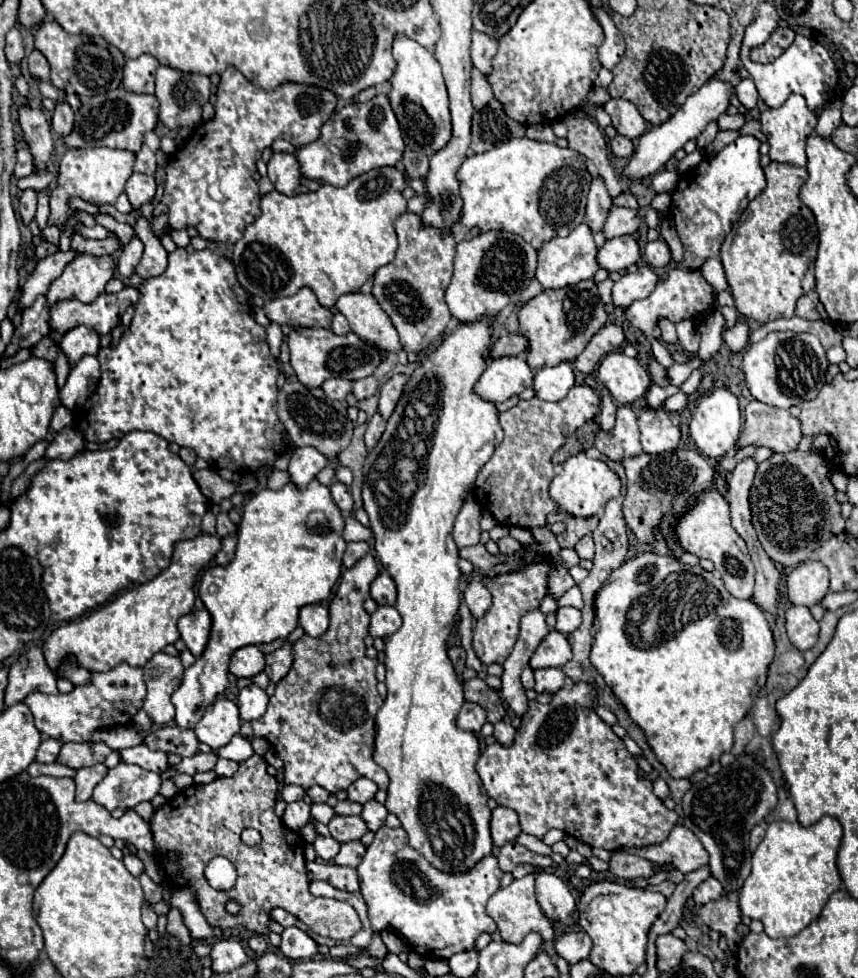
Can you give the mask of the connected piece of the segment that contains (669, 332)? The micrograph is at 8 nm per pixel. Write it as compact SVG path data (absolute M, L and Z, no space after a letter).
M662 319L662 321L658 323L658 327L662 329L662 341L664 341L664 343L676 343L676 341L678 341L674 323L668 323L666 319Z

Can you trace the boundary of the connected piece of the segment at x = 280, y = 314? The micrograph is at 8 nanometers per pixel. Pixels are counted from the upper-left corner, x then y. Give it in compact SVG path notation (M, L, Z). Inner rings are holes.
M300 289L296 295L264 303L264 313L272 323L290 327L324 327L332 325L332 313L322 307L312 289Z

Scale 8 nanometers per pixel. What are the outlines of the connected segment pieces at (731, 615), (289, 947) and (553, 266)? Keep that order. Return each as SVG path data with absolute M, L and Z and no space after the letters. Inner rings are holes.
M658 553L636 555L628 559L622 567L618 567L606 579L604 587L596 593L594 607L596 607L596 623L594 623L594 643L592 643L590 661L598 669L598 673L604 677L604 681L612 687L614 695L624 703L632 721L644 731L648 745L656 753L658 761L668 769L668 773L676 779L691 777L695 772L705 770L711 761L718 761L722 753L728 753L734 745L734 733L732 733L734 725L740 723L752 709L757 693L766 683L768 665L774 659L774 639L772 639L770 623L766 621L764 611L752 601L742 601L742 599L732 597L716 573L704 571L700 565L696 567L684 565L680 563L680 559L672 555L658 555Z
M288 927L282 933L280 951L284 953L284 957L294 959L294 961L312 959L312 957L318 955L318 945L308 933L300 931L298 927Z
M586 223L576 227L568 237L556 237L556 239L544 243L544 247L538 251L536 279L546 289L560 289L560 287L576 285L578 281L592 279L596 271L598 271L596 245L594 245L594 239L592 239L592 231Z

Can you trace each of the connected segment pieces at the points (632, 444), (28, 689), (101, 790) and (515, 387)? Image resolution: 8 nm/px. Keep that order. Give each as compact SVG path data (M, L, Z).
M618 407L614 435L610 437L604 431L600 431L596 435L594 447L612 461L620 461L624 457L636 457L642 453L638 435L640 431L636 425L636 413L628 407Z
M30 649L22 655L8 671L8 687L4 701L6 705L16 705L24 701L32 691L42 693L58 693L56 677L52 669L46 665L44 655L40 649Z
M118 763L108 775L96 785L92 799L106 807L114 809L132 809L142 801L152 801L152 797L160 789L160 775L154 771L146 771L138 765Z
M520 357L492 359L484 375L476 383L476 393L488 401L506 401L512 395L520 395L534 381L534 371Z

